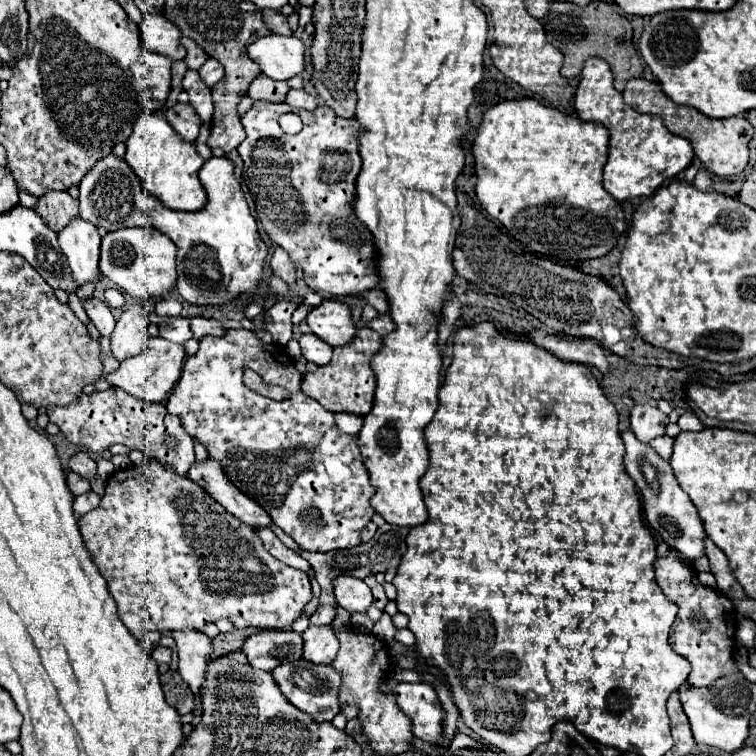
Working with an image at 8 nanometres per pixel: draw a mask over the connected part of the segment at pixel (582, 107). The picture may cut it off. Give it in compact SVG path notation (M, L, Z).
M591 57L585 61L581 81L575 91L575 111L583 121L603 123L609 129L609 159L603 169L603 187L617 199L653 195L667 179L687 169L695 157L691 141L671 135L657 115L639 115L623 103L623 95L613 87L613 71L607 61Z

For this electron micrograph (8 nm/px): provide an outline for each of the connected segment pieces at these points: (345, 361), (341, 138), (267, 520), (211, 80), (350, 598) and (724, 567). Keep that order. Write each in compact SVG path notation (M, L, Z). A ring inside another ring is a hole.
M361 327L347 347L333 349L333 359L327 365L317 367L315 373L307 373L303 377L301 389L333 413L347 411L355 415L367 415L367 411L371 411L375 393L375 375L369 367L369 359L379 349L381 349L381 335L369 327Z
M255 101L253 107L241 117L245 129L245 141L237 147L245 167L243 179L255 199L255 211L267 231L269 239L283 247L291 261L301 267L305 283L327 297L357 295L361 291L373 289L379 283L377 275L369 275L369 261L375 257L373 239L367 227L353 215L351 203L355 197L355 177L361 171L361 157L357 153L357 133L361 125L355 119L341 119L329 107L317 107L315 111L299 111L287 103ZM283 113L297 113L303 121L303 129L295 135L283 133L279 127L279 117Z
M207 459L205 463L193 463L193 467L189 469L189 479L199 483L199 487L203 487L241 523L247 523L253 529L273 527L273 519L267 515L267 511L235 487L217 461Z
M207 59L207 63L199 69L199 75L201 75L201 79L203 79L205 85L213 87L223 77L223 65L217 63L215 59Z
M341 575L333 581L335 587L335 599L341 607L345 607L349 613L367 613L369 605L373 603L371 589L367 587L365 581L351 577L351 575Z
M705 539L705 553L711 563L711 573L717 579L717 589L723 593L729 591L737 579L731 571L731 565L727 563L727 555L723 555L723 551L719 551L719 547L715 547L715 543L711 539Z

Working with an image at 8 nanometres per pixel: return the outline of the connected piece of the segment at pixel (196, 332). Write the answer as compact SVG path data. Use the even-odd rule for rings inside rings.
M199 316L191 319L190 327L192 328L193 338L196 340L205 335L223 335L223 331L225 331L219 321Z

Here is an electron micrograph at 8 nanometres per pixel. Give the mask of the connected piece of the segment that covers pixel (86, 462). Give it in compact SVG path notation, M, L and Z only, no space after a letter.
M75 453L69 461L69 467L77 475L83 475L83 479L91 481L93 477L97 477L97 463L87 453Z

